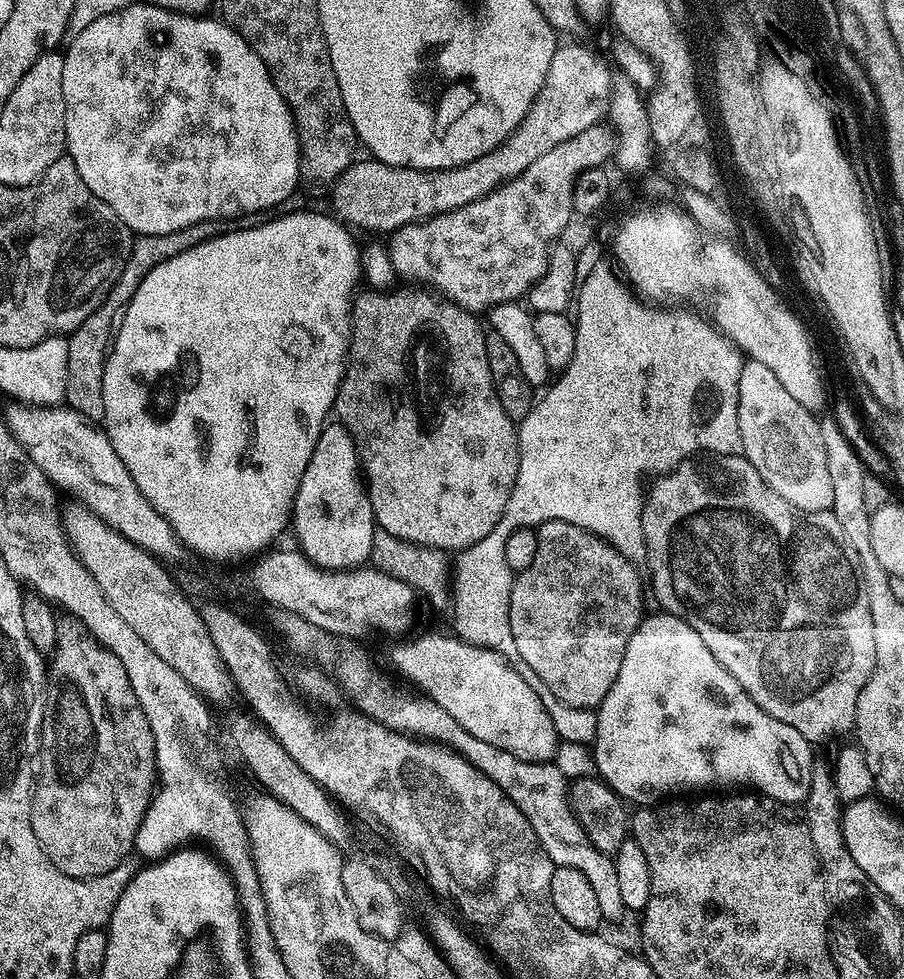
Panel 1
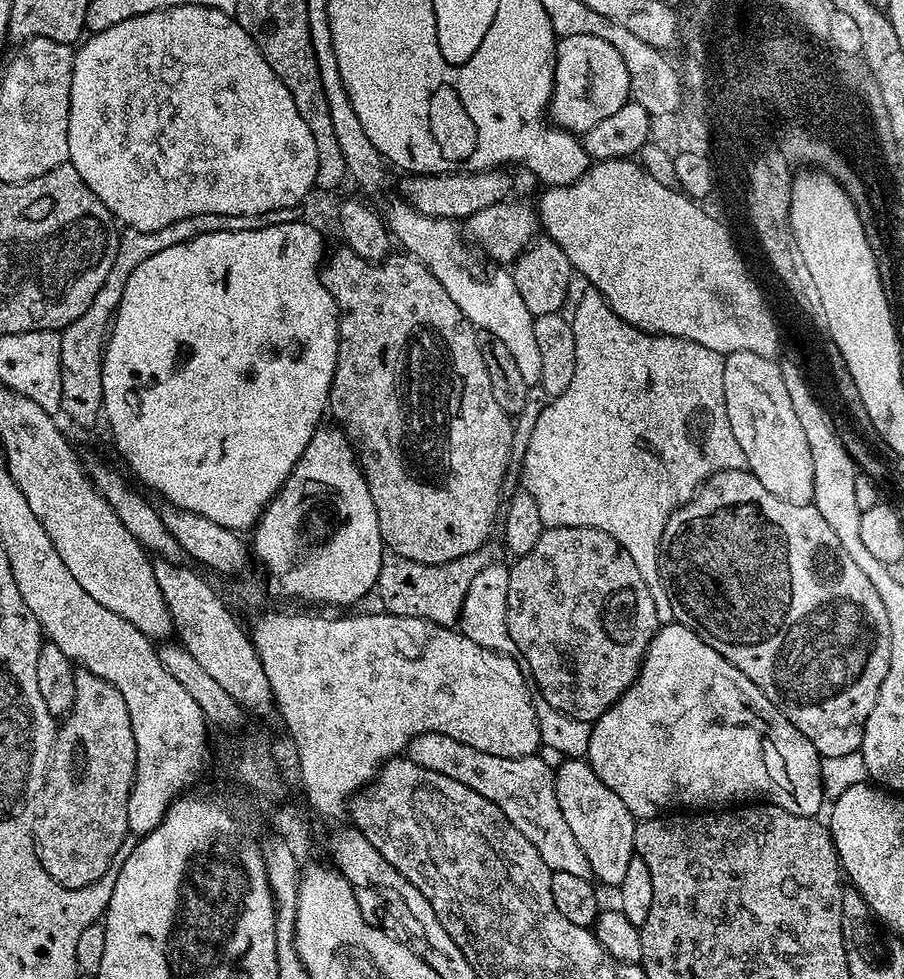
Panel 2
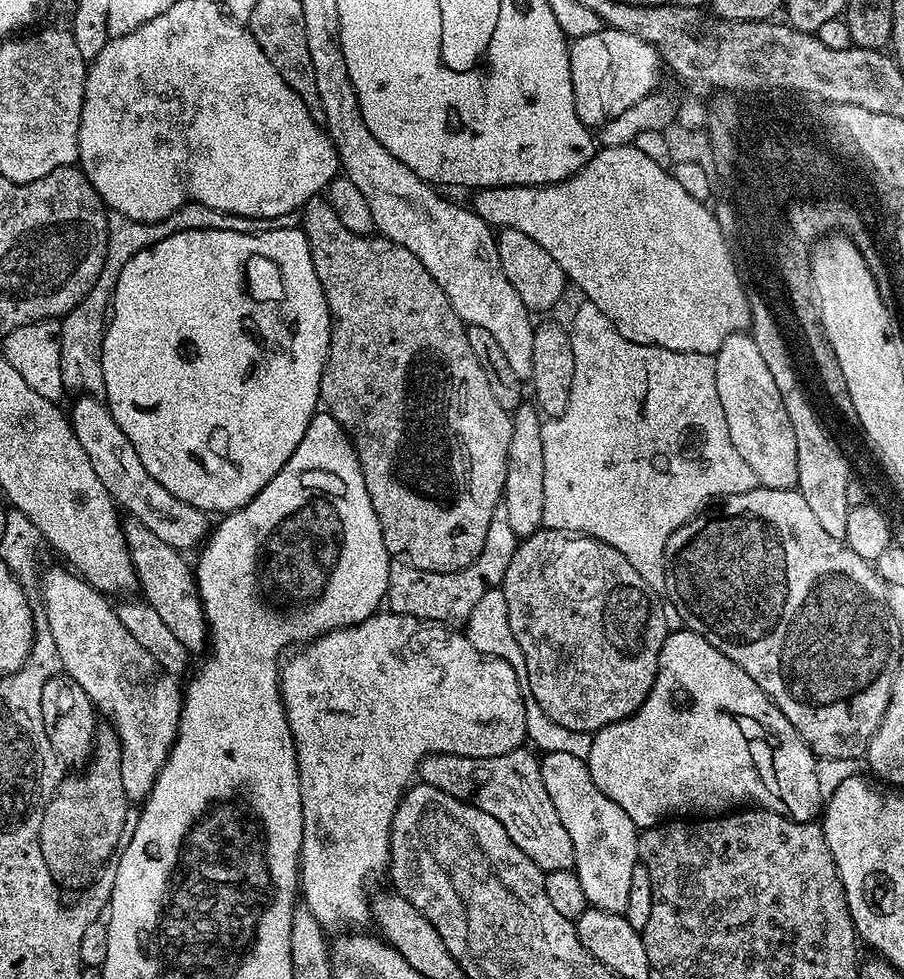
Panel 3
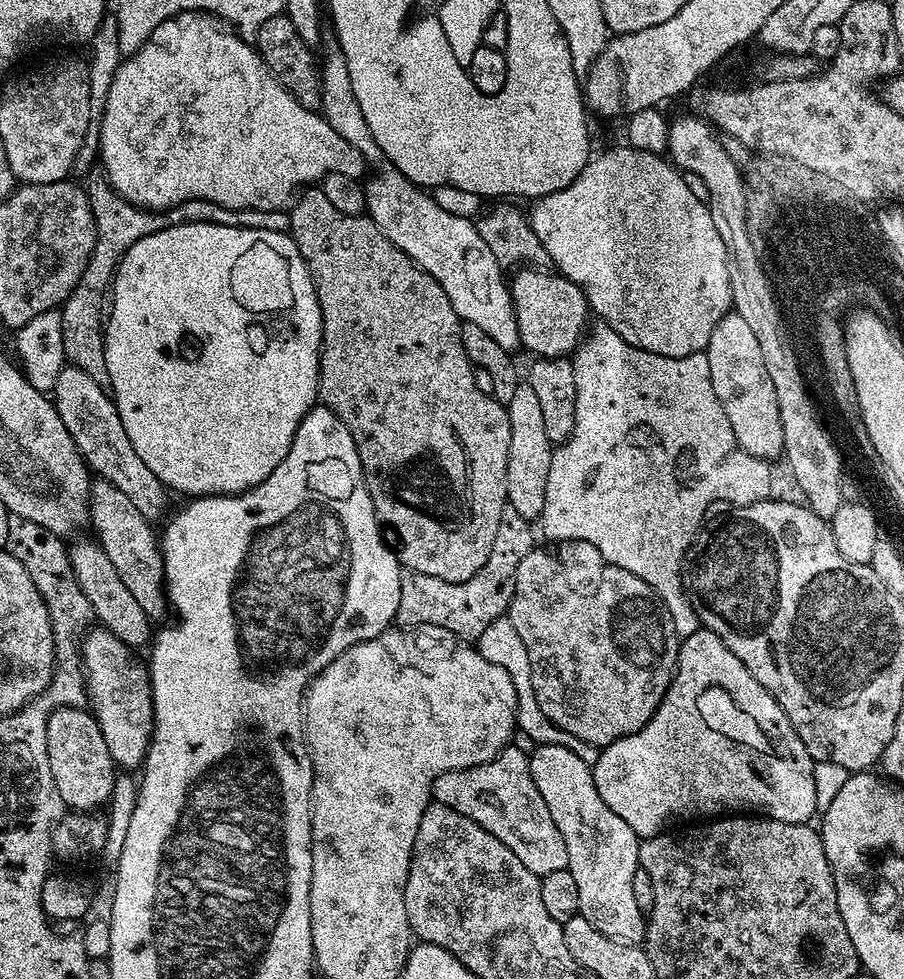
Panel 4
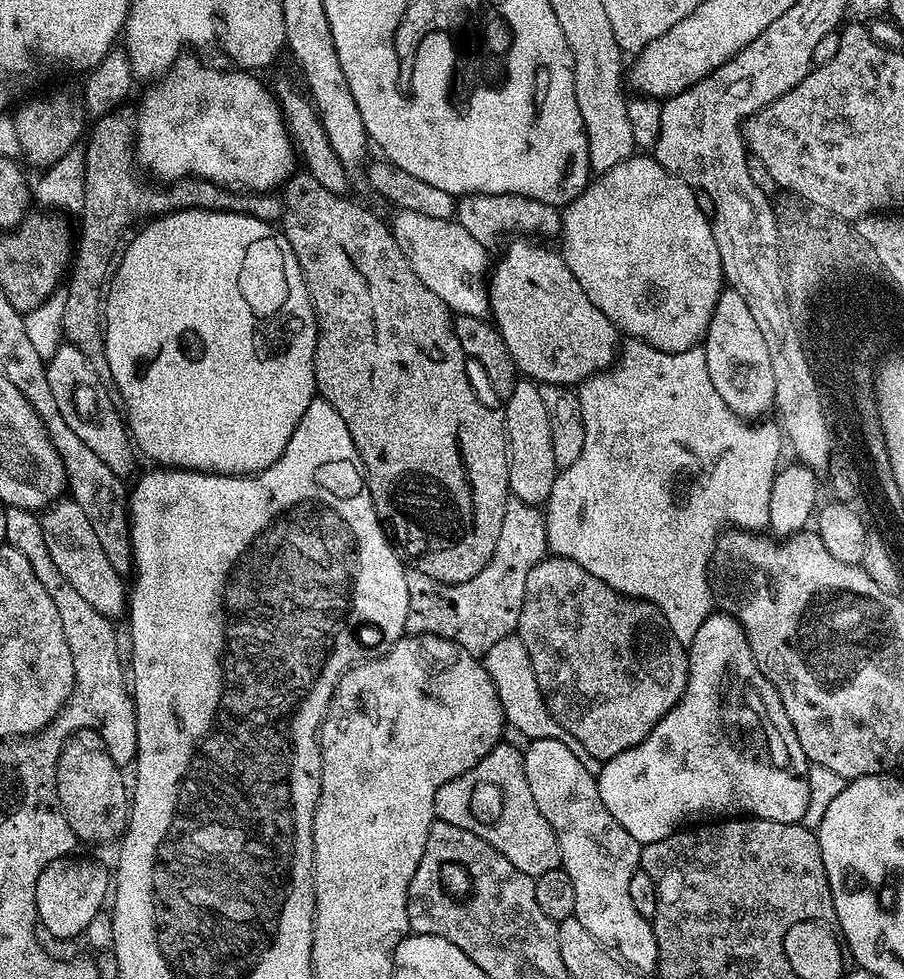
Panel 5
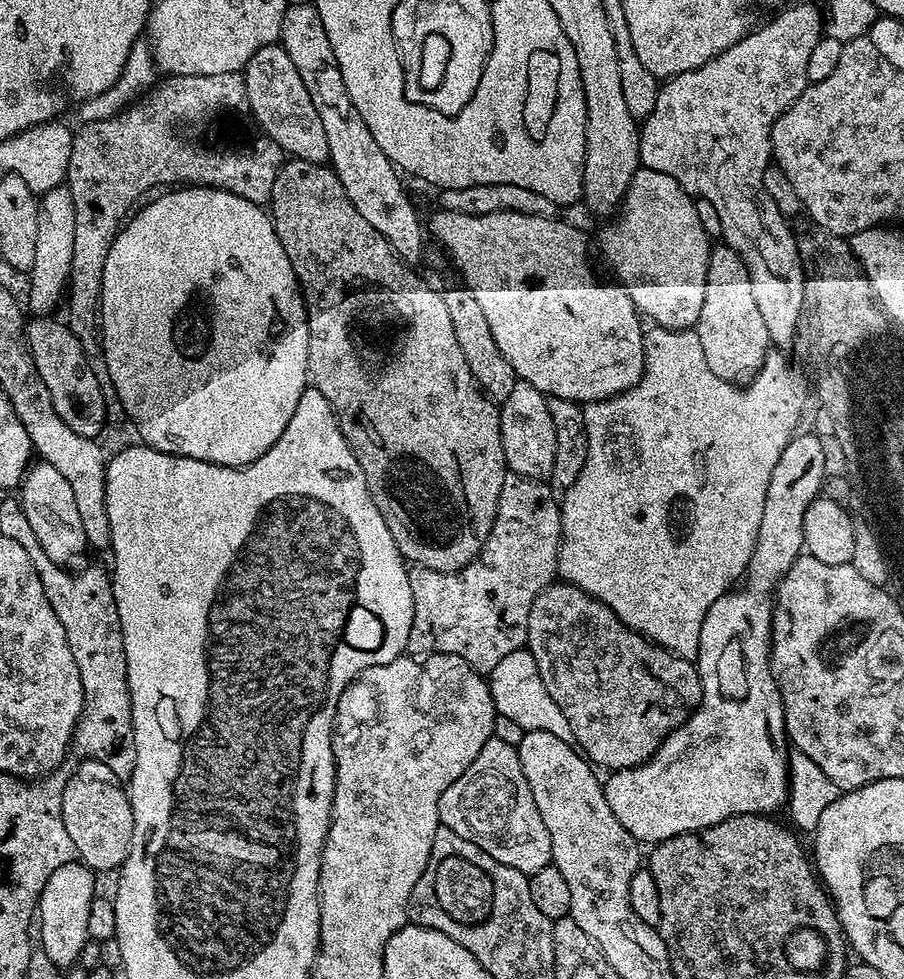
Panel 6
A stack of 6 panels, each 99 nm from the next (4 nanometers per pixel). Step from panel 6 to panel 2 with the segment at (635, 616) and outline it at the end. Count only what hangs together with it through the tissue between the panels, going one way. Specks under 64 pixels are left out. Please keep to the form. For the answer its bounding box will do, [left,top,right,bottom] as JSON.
[523,287,747,625]

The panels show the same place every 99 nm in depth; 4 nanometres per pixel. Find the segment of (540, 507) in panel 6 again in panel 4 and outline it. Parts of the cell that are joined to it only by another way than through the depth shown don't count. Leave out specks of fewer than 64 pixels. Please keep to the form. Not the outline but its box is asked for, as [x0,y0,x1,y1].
[395,507,534,642]

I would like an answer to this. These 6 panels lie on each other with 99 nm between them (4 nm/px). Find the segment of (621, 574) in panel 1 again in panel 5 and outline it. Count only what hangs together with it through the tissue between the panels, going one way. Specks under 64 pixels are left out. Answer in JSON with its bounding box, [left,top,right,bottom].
[516,554,688,762]

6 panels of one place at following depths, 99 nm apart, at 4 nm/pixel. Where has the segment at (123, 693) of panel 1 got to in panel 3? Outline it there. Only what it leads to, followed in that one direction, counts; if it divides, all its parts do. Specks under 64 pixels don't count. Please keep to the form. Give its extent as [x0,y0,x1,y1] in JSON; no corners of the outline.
[40,726,130,890]

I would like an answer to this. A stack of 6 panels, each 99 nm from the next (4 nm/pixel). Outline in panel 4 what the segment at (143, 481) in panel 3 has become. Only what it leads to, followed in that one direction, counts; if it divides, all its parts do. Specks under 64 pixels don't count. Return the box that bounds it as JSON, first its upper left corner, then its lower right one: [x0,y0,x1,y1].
[54,366,169,522]

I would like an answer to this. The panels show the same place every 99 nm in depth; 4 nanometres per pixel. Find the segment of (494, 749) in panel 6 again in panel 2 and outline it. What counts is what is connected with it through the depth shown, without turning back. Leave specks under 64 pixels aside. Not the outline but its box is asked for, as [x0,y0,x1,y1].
[407,732,593,879]

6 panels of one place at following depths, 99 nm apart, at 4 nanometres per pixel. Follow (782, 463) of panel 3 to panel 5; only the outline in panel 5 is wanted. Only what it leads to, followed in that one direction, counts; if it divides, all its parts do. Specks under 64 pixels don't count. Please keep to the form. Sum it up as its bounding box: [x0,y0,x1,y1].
[702,290,776,418]

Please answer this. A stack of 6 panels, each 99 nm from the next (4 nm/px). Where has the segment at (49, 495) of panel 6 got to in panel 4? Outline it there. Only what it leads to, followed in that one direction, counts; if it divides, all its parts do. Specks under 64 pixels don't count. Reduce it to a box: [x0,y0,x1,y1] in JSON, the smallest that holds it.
[67,539,154,650]

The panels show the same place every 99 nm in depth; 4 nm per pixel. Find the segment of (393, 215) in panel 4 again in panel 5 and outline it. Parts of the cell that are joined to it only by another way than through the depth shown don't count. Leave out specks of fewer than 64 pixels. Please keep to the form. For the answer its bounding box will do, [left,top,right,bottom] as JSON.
[390,209,490,316]

